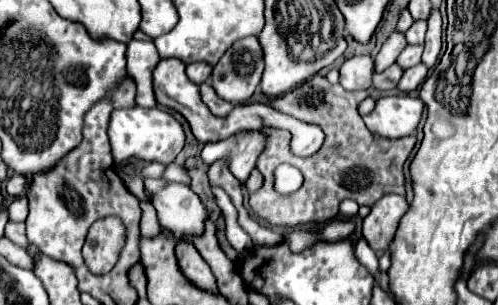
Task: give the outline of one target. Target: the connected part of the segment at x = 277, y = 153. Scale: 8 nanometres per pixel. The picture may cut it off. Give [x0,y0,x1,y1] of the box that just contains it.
[249,76,417,228]

